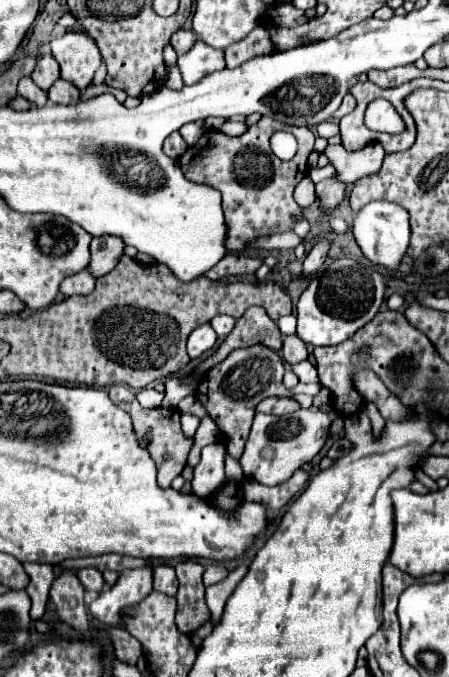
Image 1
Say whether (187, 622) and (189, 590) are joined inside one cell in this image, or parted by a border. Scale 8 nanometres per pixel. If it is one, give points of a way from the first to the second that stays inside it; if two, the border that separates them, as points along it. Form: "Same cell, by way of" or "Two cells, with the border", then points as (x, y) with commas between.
Same cell, by way of (189, 607)

